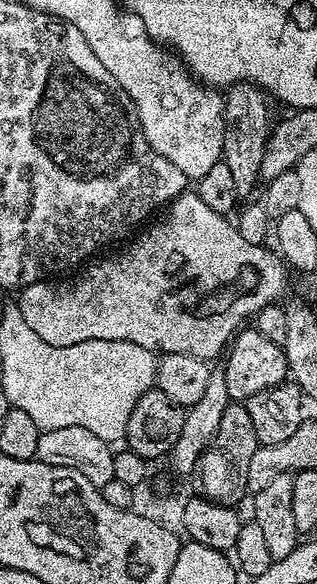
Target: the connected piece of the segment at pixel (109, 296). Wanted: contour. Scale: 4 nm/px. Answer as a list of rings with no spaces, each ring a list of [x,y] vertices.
[[[193,192],[177,195],[159,217],[148,221],[126,243],[128,246],[124,250],[119,250],[116,254],[104,253],[98,260],[88,261],[78,271],[79,278],[73,279],[71,283],[59,282],[63,280],[44,280],[22,287],[20,294],[23,295],[17,298],[17,304],[21,308],[21,316],[25,316],[25,324],[29,324],[29,328],[33,328],[33,332],[37,332],[37,336],[41,336],[41,340],[45,340],[45,344],[53,344],[54,346],[72,346],[73,344],[81,344],[85,340],[125,340],[133,344],[141,344],[141,348],[156,351],[160,355],[184,354],[185,356],[197,356],[204,360],[212,360],[211,358],[217,357],[218,354],[220,357],[226,351],[233,335],[246,323],[243,322],[246,318],[248,321],[261,308],[278,303],[279,297],[286,292],[289,270],[278,253],[266,245],[254,246],[247,243],[242,238],[238,225],[228,215],[213,212],[213,208],[206,207],[201,198]]]

